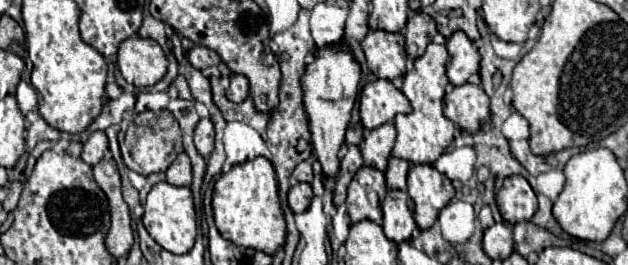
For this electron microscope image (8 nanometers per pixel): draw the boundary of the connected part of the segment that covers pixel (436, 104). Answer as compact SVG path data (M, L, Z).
M429 43L427 51L419 59L415 59L413 71L405 73L401 91L411 101L413 111L409 115L401 113L395 117L395 127L397 127L397 141L393 147L395 157L405 159L409 163L433 165L443 155L447 145L451 143L455 125L451 119L447 119L443 115L443 95L445 95L445 85L449 83L447 75L445 75L447 59L449 59L449 53L447 53L445 45Z

